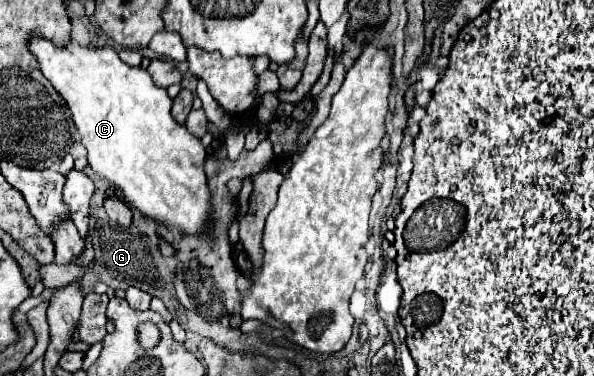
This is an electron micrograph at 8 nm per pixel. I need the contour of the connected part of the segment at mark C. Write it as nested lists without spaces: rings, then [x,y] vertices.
[[[32,33],[28,37],[28,51],[36,57],[42,75],[66,101],[80,133],[80,141],[88,151],[90,167],[98,175],[116,183],[122,189],[124,199],[146,217],[164,225],[174,225],[180,233],[206,233],[210,211],[210,189],[204,175],[206,149],[198,137],[172,119],[172,99],[166,89],[156,87],[146,69],[126,65],[112,47],[84,47],[74,39],[70,39],[68,45],[56,45],[46,37]]]

